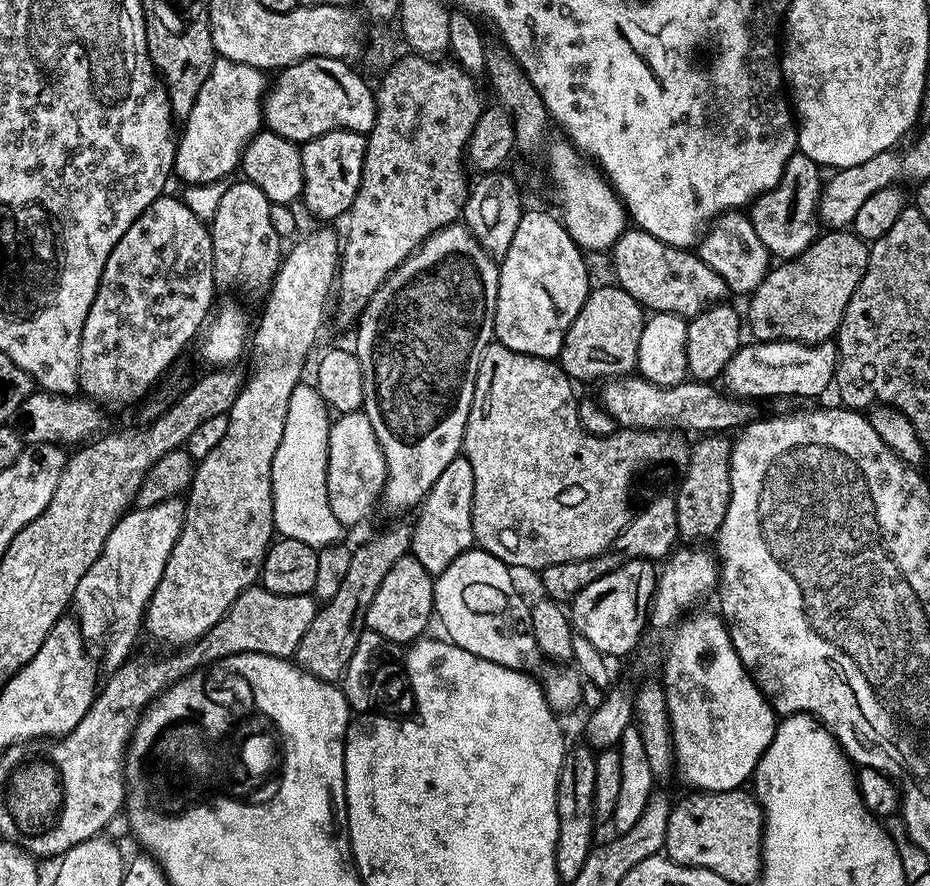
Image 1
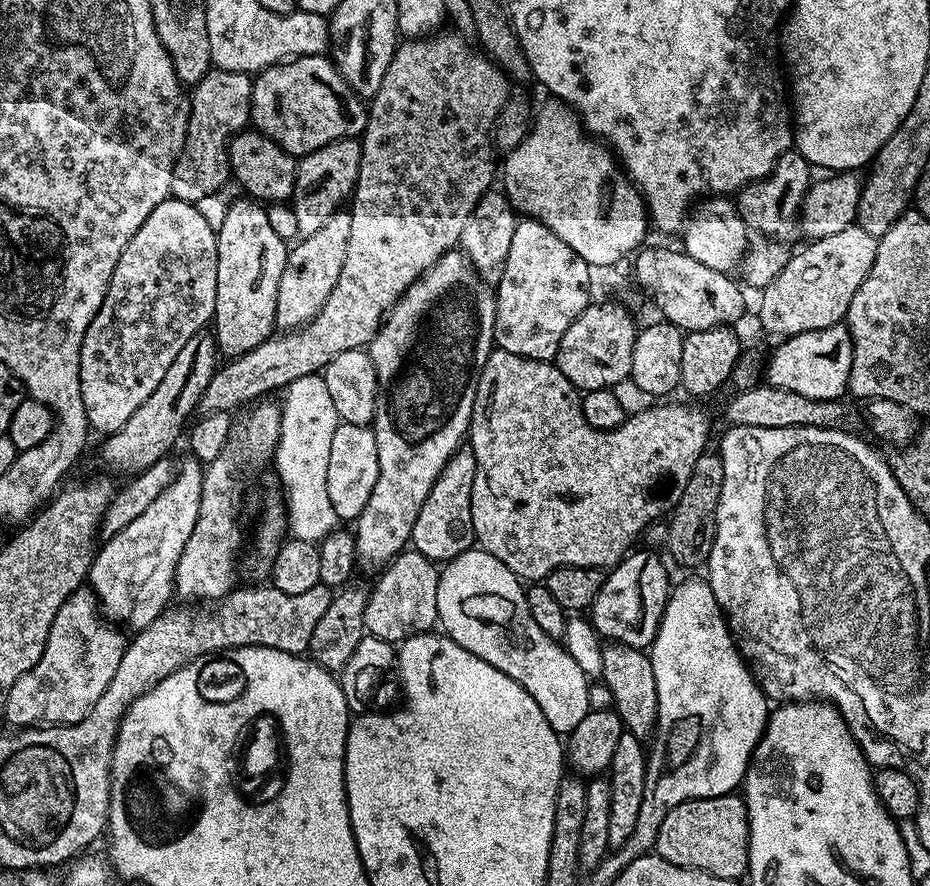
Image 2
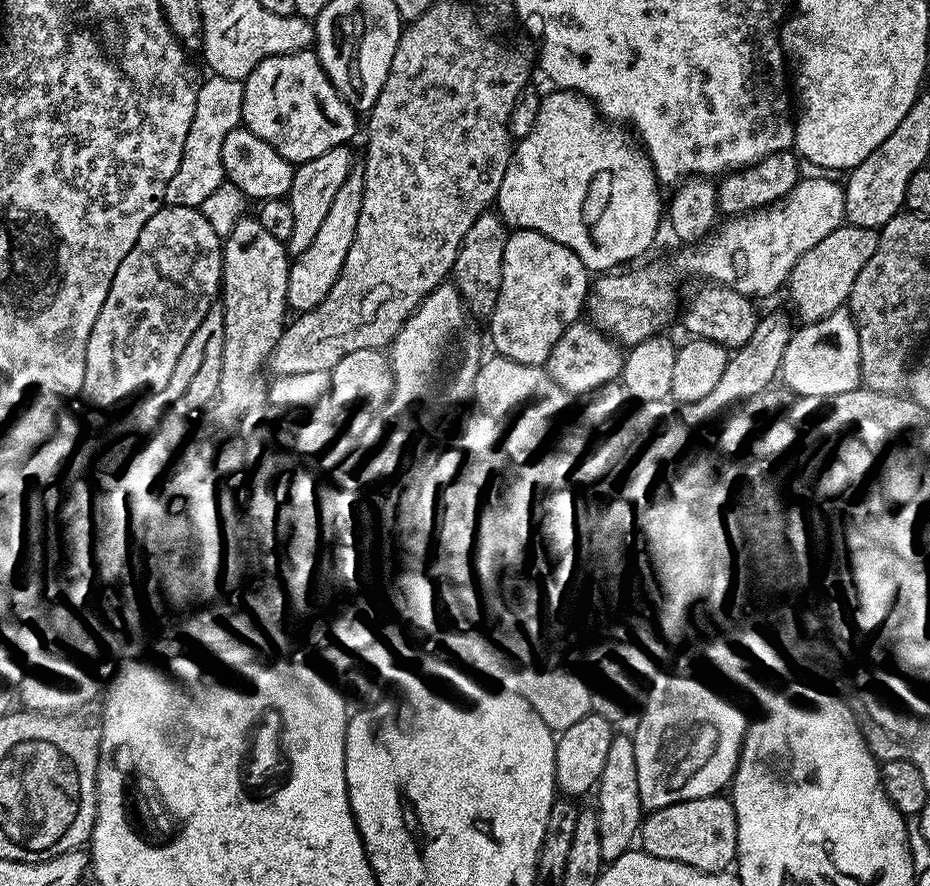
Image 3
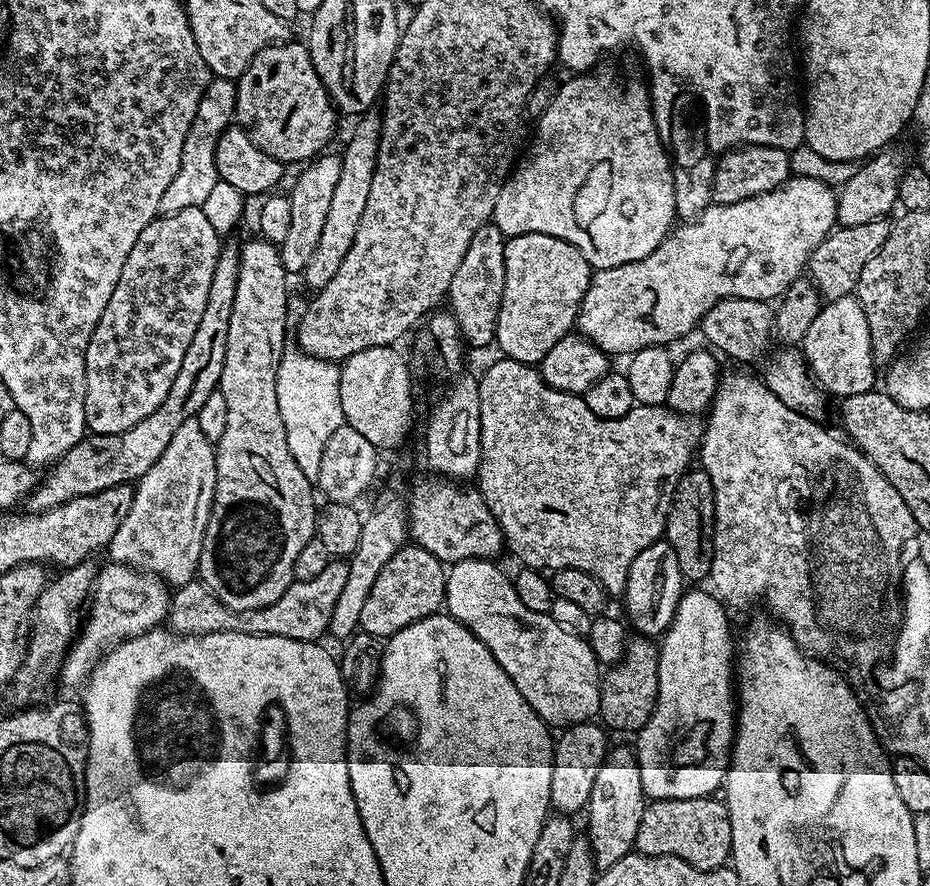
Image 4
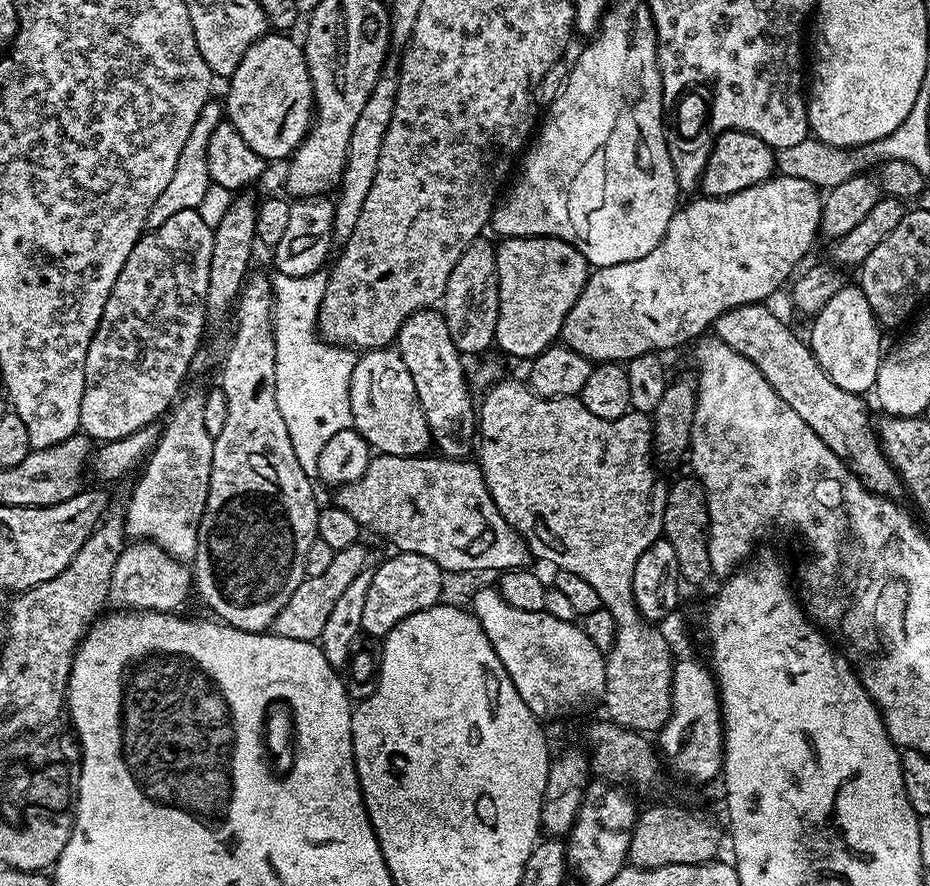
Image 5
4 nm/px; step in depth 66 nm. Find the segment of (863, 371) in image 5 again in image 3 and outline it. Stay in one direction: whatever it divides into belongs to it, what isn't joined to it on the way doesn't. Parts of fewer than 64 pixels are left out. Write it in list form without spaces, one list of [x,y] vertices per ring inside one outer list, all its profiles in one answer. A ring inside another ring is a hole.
[[[851,311],[831,312],[821,320],[801,323],[786,346],[779,379],[797,396],[833,396],[861,387],[858,330]]]

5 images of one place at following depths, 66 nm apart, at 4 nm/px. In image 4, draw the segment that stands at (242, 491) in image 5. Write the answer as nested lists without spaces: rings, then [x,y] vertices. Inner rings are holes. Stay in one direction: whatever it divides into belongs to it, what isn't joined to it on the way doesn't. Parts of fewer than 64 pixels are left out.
[[[255,238],[256,240],[243,241],[240,244],[240,269],[238,270],[238,290],[234,293],[234,310],[230,314],[230,334],[226,334],[226,362],[222,366],[222,378],[220,379],[219,391],[226,398],[226,430],[222,434],[220,441],[214,445],[216,449],[216,489],[214,490],[214,498],[212,499],[212,509],[208,515],[208,525],[204,531],[204,541],[202,542],[202,554],[200,555],[200,566],[198,569],[199,579],[204,581],[205,586],[214,594],[214,598],[218,598],[218,602],[222,602],[222,606],[226,606],[231,612],[253,612],[259,608],[270,606],[274,602],[278,602],[278,598],[282,598],[282,594],[286,594],[286,590],[292,585],[292,581],[296,579],[294,574],[294,558],[298,558],[298,553],[301,552],[302,546],[306,546],[306,542],[310,542],[316,535],[316,514],[318,511],[318,500],[314,495],[313,481],[306,474],[302,474],[302,470],[298,470],[298,462],[294,462],[294,454],[290,454],[290,446],[286,442],[286,426],[282,422],[282,414],[278,410],[278,390],[276,389],[276,371],[280,369],[280,361],[283,360],[286,351],[284,345],[284,335],[289,335],[290,324],[288,328],[288,280],[290,273],[282,266],[282,258],[277,245],[272,244],[269,240],[263,238]]]

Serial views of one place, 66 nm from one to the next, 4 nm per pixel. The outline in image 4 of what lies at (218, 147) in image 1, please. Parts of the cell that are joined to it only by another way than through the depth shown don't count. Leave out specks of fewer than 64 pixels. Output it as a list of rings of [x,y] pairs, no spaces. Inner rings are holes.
[[[209,79],[206,90],[202,94],[202,102],[198,102],[198,110],[194,110],[194,122],[190,122],[190,130],[186,130],[186,142],[182,142],[182,162],[178,166],[178,174],[174,174],[170,186],[166,186],[162,194],[161,213],[202,208],[218,179],[214,162],[214,150],[218,138],[233,123],[235,111],[236,81]]]

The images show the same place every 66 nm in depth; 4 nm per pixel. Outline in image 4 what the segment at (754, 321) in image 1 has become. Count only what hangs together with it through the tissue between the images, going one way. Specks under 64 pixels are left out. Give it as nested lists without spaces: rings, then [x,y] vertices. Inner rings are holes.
[[[888,218],[872,220],[868,224],[853,228],[837,227],[813,250],[808,258],[806,272],[825,301],[855,293],[862,266],[866,266],[866,262],[870,262],[870,258],[874,258],[874,254],[882,250],[882,242],[886,242],[891,229],[892,220]]]

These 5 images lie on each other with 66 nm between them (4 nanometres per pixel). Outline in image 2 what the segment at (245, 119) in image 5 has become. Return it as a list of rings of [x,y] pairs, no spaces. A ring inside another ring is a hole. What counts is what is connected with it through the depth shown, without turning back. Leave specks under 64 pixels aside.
[[[327,55],[297,56],[283,64],[270,65],[253,79],[250,120],[255,131],[269,136],[291,156],[299,158],[335,140],[359,137],[368,121],[368,109]]]

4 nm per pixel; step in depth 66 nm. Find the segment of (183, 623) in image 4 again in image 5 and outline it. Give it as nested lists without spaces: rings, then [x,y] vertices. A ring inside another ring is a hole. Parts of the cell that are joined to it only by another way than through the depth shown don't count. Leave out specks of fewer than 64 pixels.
[[[357,542],[338,550],[334,554],[334,562],[322,574],[305,576],[304,581],[294,590],[294,595],[290,597],[290,602],[282,606],[282,610],[274,618],[271,631],[282,638],[294,638],[298,642],[307,640],[319,641],[322,634],[322,626],[326,626],[326,617],[330,615],[330,609],[334,602],[338,602],[338,597],[344,593],[346,586],[354,582],[358,573],[365,571],[363,543]]]

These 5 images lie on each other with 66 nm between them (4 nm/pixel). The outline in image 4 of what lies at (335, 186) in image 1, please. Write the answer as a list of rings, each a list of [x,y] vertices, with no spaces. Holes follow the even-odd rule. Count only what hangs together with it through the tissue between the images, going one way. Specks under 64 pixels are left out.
[[[321,154],[299,169],[300,177],[296,180],[288,196],[290,202],[290,230],[286,239],[278,245],[282,266],[290,274],[303,273],[304,268],[318,247],[318,238],[322,235],[322,225],[326,223],[326,213],[330,207],[330,197],[334,194],[334,185],[338,183],[340,173],[339,155]]]

